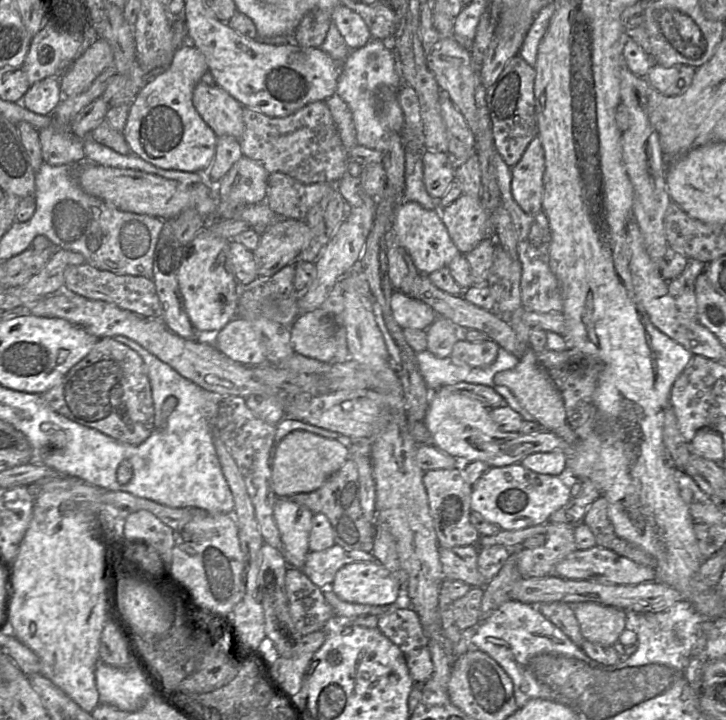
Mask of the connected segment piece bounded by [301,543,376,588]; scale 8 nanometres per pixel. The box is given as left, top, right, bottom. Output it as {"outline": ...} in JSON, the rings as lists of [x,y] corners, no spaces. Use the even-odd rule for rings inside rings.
{"outline":[[[335,543],[322,551],[309,551],[301,571],[319,588],[330,588],[337,571],[346,564],[375,560],[371,552],[346,549]]]}

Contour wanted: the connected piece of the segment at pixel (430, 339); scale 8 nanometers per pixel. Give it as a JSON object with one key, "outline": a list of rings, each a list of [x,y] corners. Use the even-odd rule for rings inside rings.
{"outline":[[[438,316],[435,321],[426,330],[427,333],[427,350],[438,358],[445,358],[450,356],[454,344],[461,339],[464,339],[464,330],[469,328],[462,328],[453,321],[443,316]]]}

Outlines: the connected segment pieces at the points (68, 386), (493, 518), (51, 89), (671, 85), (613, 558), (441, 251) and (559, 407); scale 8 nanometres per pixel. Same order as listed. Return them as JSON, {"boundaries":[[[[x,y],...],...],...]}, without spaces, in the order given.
{"boundaries":[[[[113,338],[99,339],[89,354],[73,366],[58,385],[41,394],[41,397],[54,412],[126,444],[139,445],[153,432],[154,406],[145,363],[134,350]]],[[[515,463],[490,467],[472,486],[470,505],[472,511],[479,512],[502,530],[520,530],[546,523],[552,513],[572,498],[570,491],[558,476],[539,474]]],[[[47,77],[31,85],[21,103],[36,114],[52,115],[62,99],[59,78]]],[[[653,64],[645,79],[648,84],[666,96],[676,96],[684,93],[692,83],[695,68],[689,65],[674,65],[663,67]]],[[[595,545],[589,549],[577,549],[560,561],[555,574],[566,579],[585,579],[607,584],[633,585],[656,580],[655,570],[617,554],[604,547]]],[[[403,200],[395,209],[393,230],[396,242],[404,248],[420,273],[430,274],[448,266],[460,252],[445,227],[439,210],[429,210],[417,202]]],[[[530,349],[521,358],[514,368],[497,372],[494,376],[494,383],[508,387],[520,404],[545,430],[557,433],[561,427],[567,424],[563,397],[548,371],[539,364],[537,354],[533,349]]]]}

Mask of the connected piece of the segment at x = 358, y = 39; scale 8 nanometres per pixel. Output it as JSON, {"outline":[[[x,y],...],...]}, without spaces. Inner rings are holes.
{"outline":[[[344,5],[337,6],[330,13],[330,19],[351,51],[365,46],[372,39],[368,26],[362,17]]]}

